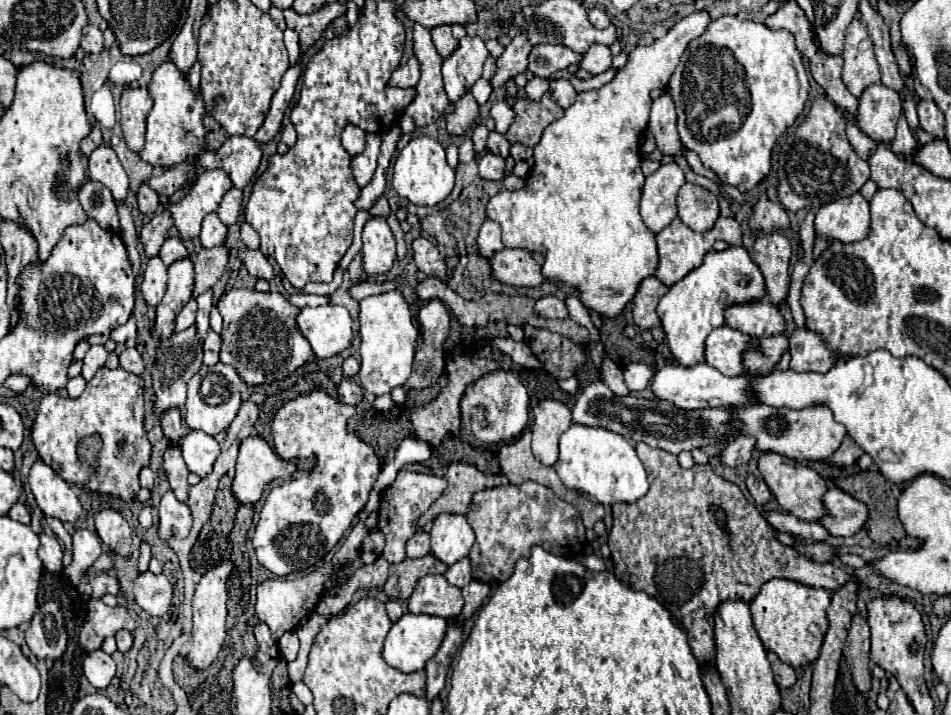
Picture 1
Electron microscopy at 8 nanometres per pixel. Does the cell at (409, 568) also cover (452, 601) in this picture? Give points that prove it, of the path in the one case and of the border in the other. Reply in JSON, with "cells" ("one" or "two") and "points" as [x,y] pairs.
{"cells":"two","points":[[406,602],[412,596],[412,593],[414,592],[414,587],[416,587],[417,582],[422,577],[431,574],[444,574]]}

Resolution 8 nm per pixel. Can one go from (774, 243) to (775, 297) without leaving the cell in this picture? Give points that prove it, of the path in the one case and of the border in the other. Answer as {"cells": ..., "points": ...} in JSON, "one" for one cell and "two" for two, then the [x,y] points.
{"cells":"one","points":[[771,270]]}

